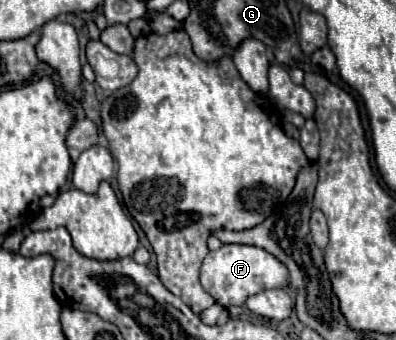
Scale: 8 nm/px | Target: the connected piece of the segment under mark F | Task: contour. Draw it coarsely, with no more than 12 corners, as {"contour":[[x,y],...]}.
{"contour":[[223,244],[201,286],[223,306],[287,288],[289,270],[263,248]]}

